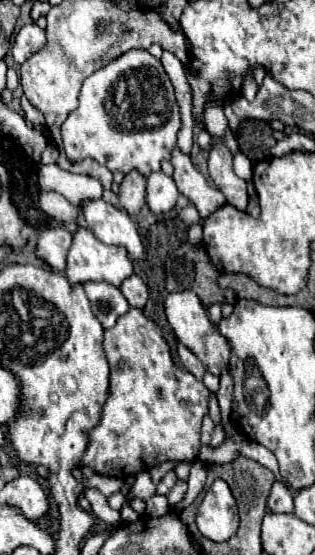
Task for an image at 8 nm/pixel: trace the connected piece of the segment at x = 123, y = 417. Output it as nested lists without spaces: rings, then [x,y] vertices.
[[[130,308],[130,312],[124,314],[114,328],[104,332],[104,350],[110,362],[110,398],[102,408],[100,424],[90,430],[90,444],[82,456],[82,466],[88,466],[98,474],[126,478],[168,460],[196,460],[200,452],[200,424],[208,414],[210,390],[188,370],[182,370],[172,362],[162,330],[148,320],[142,310]]]

